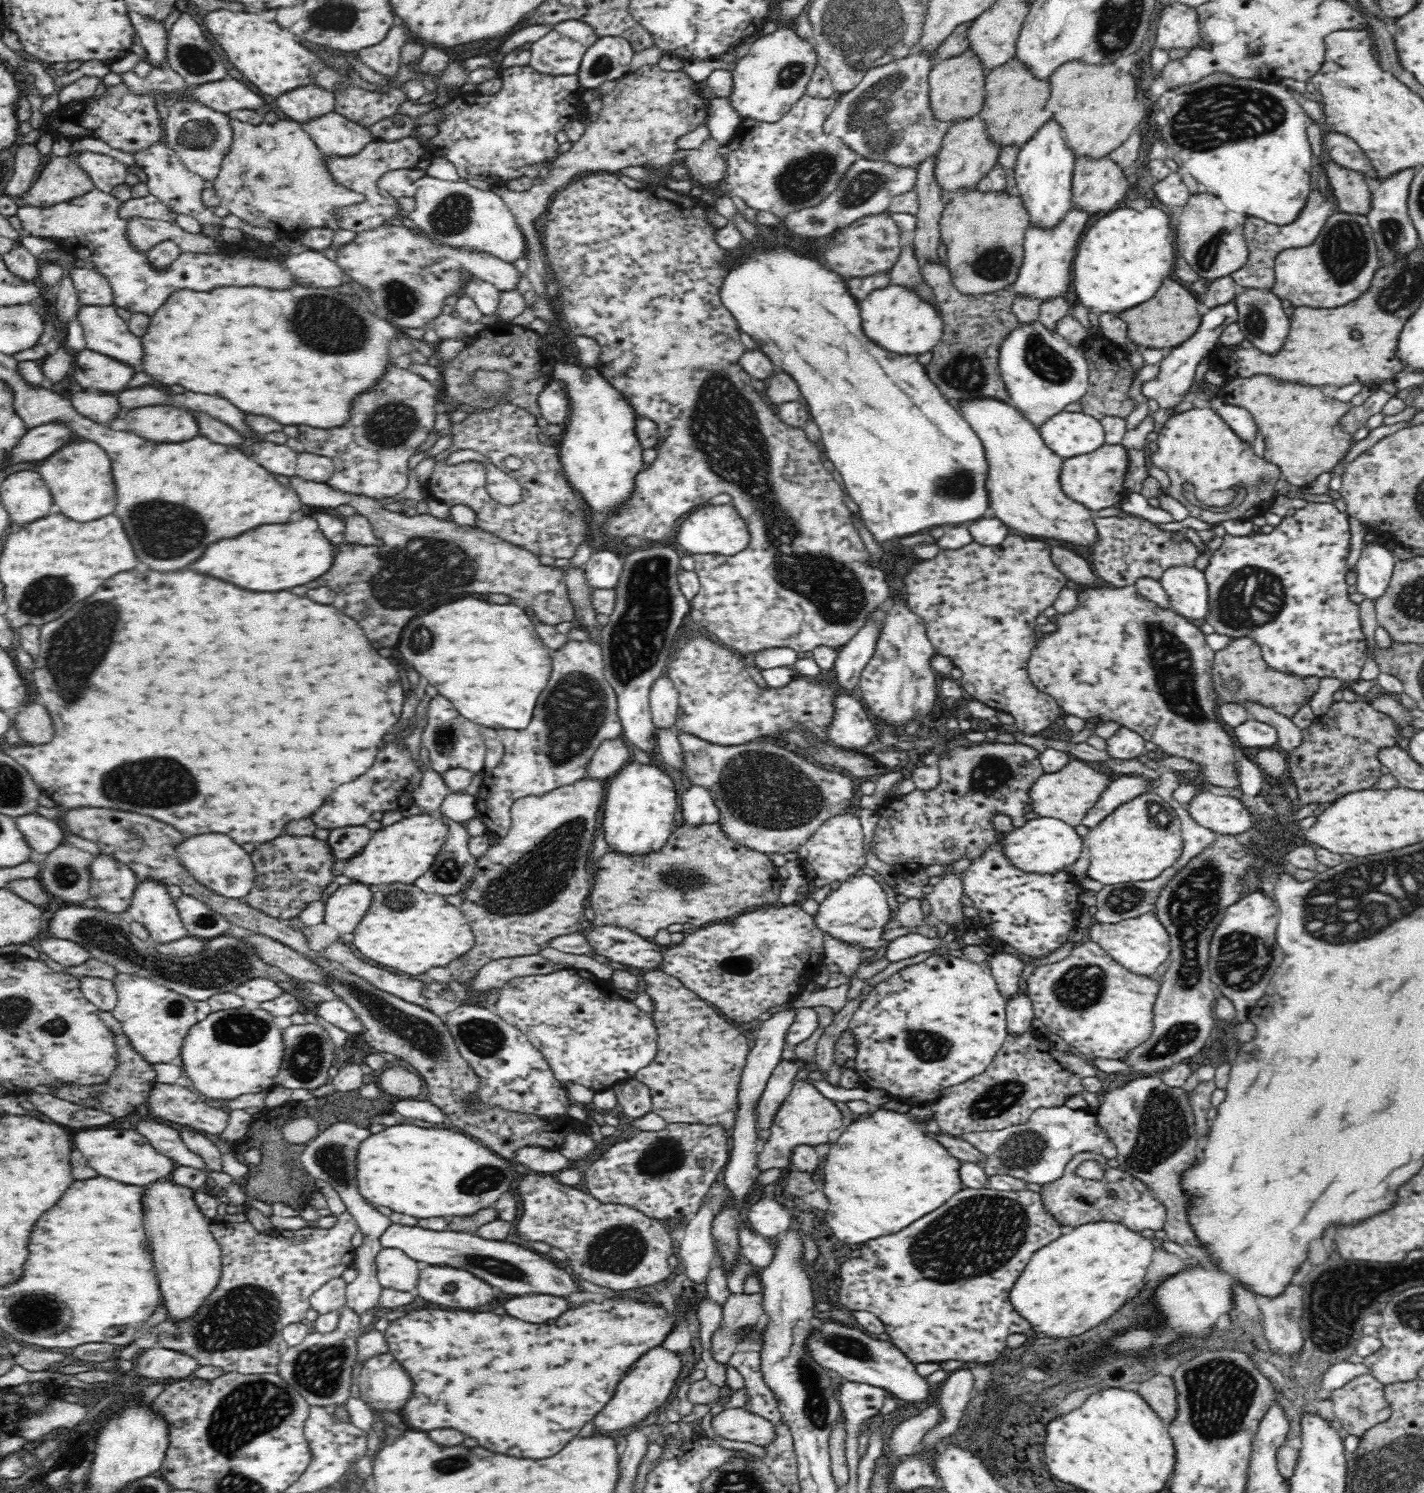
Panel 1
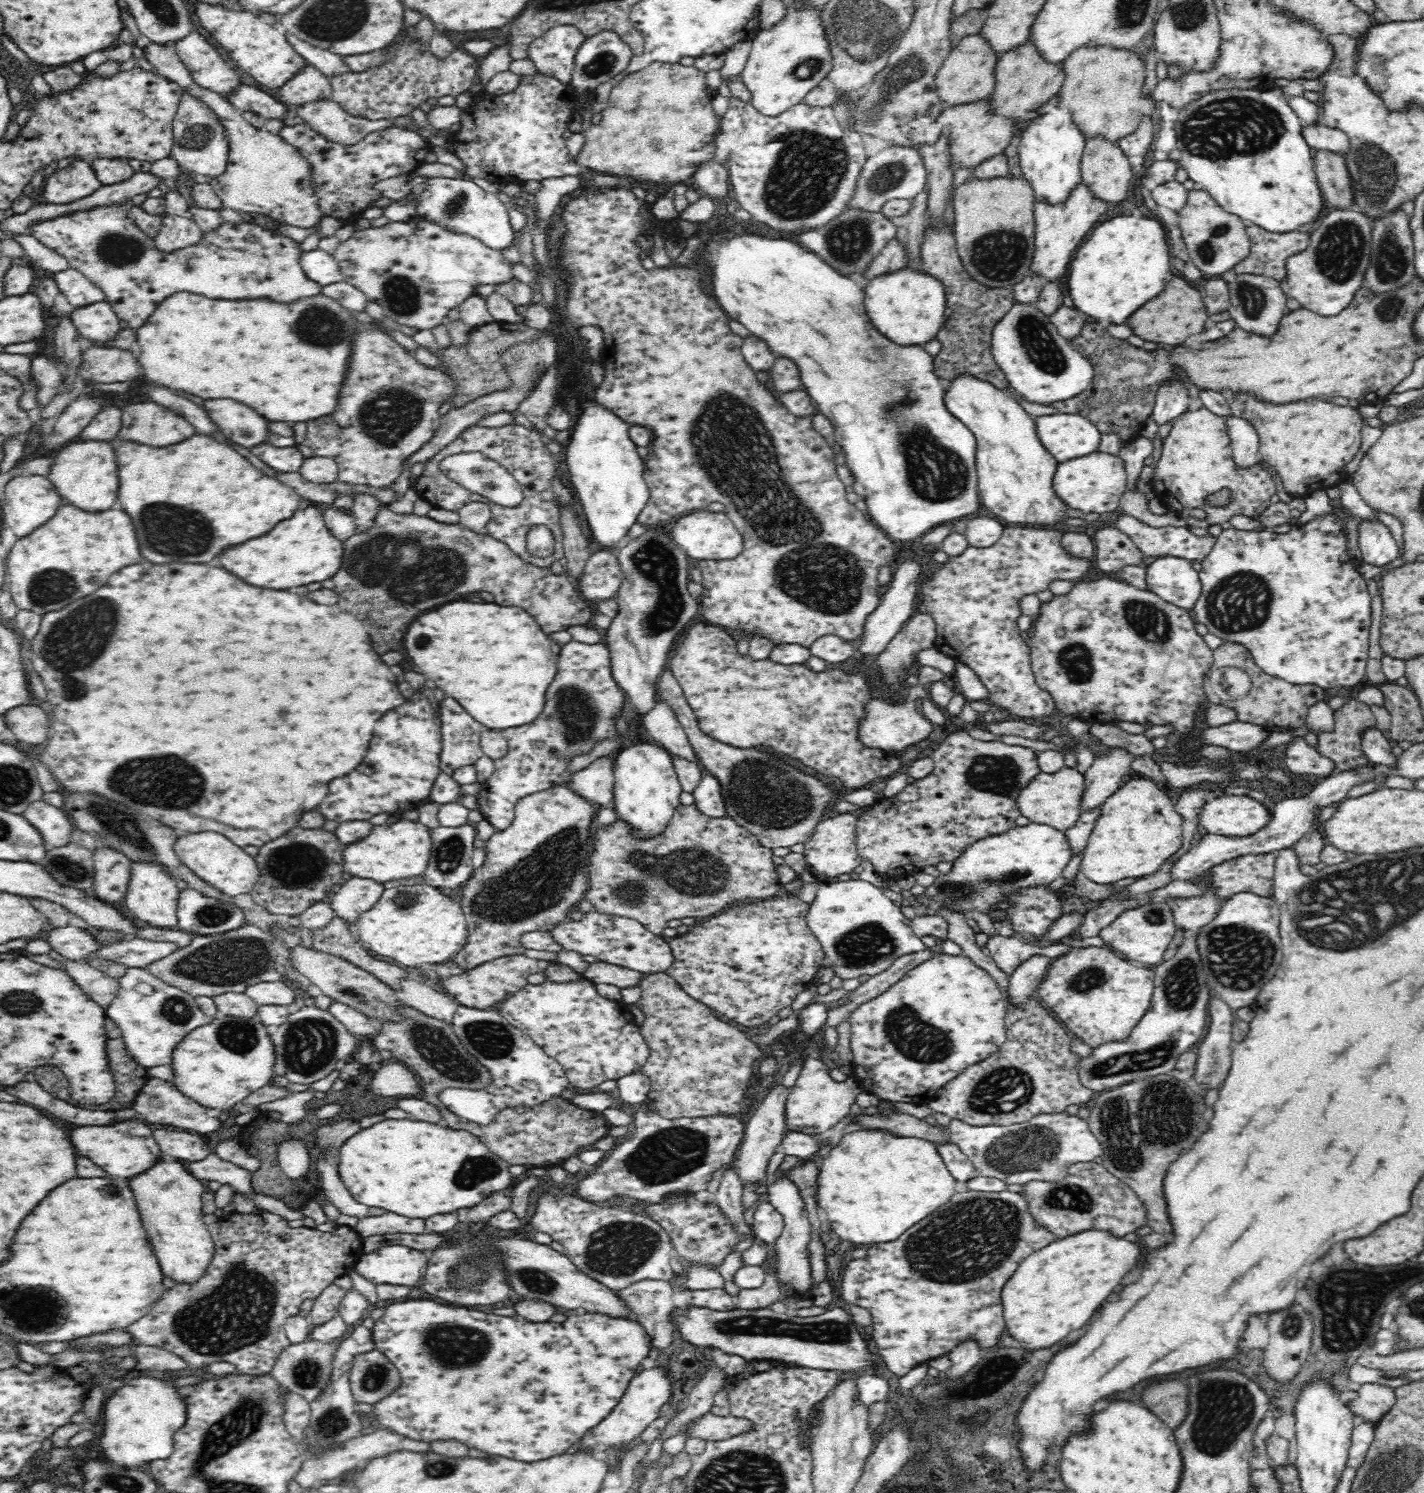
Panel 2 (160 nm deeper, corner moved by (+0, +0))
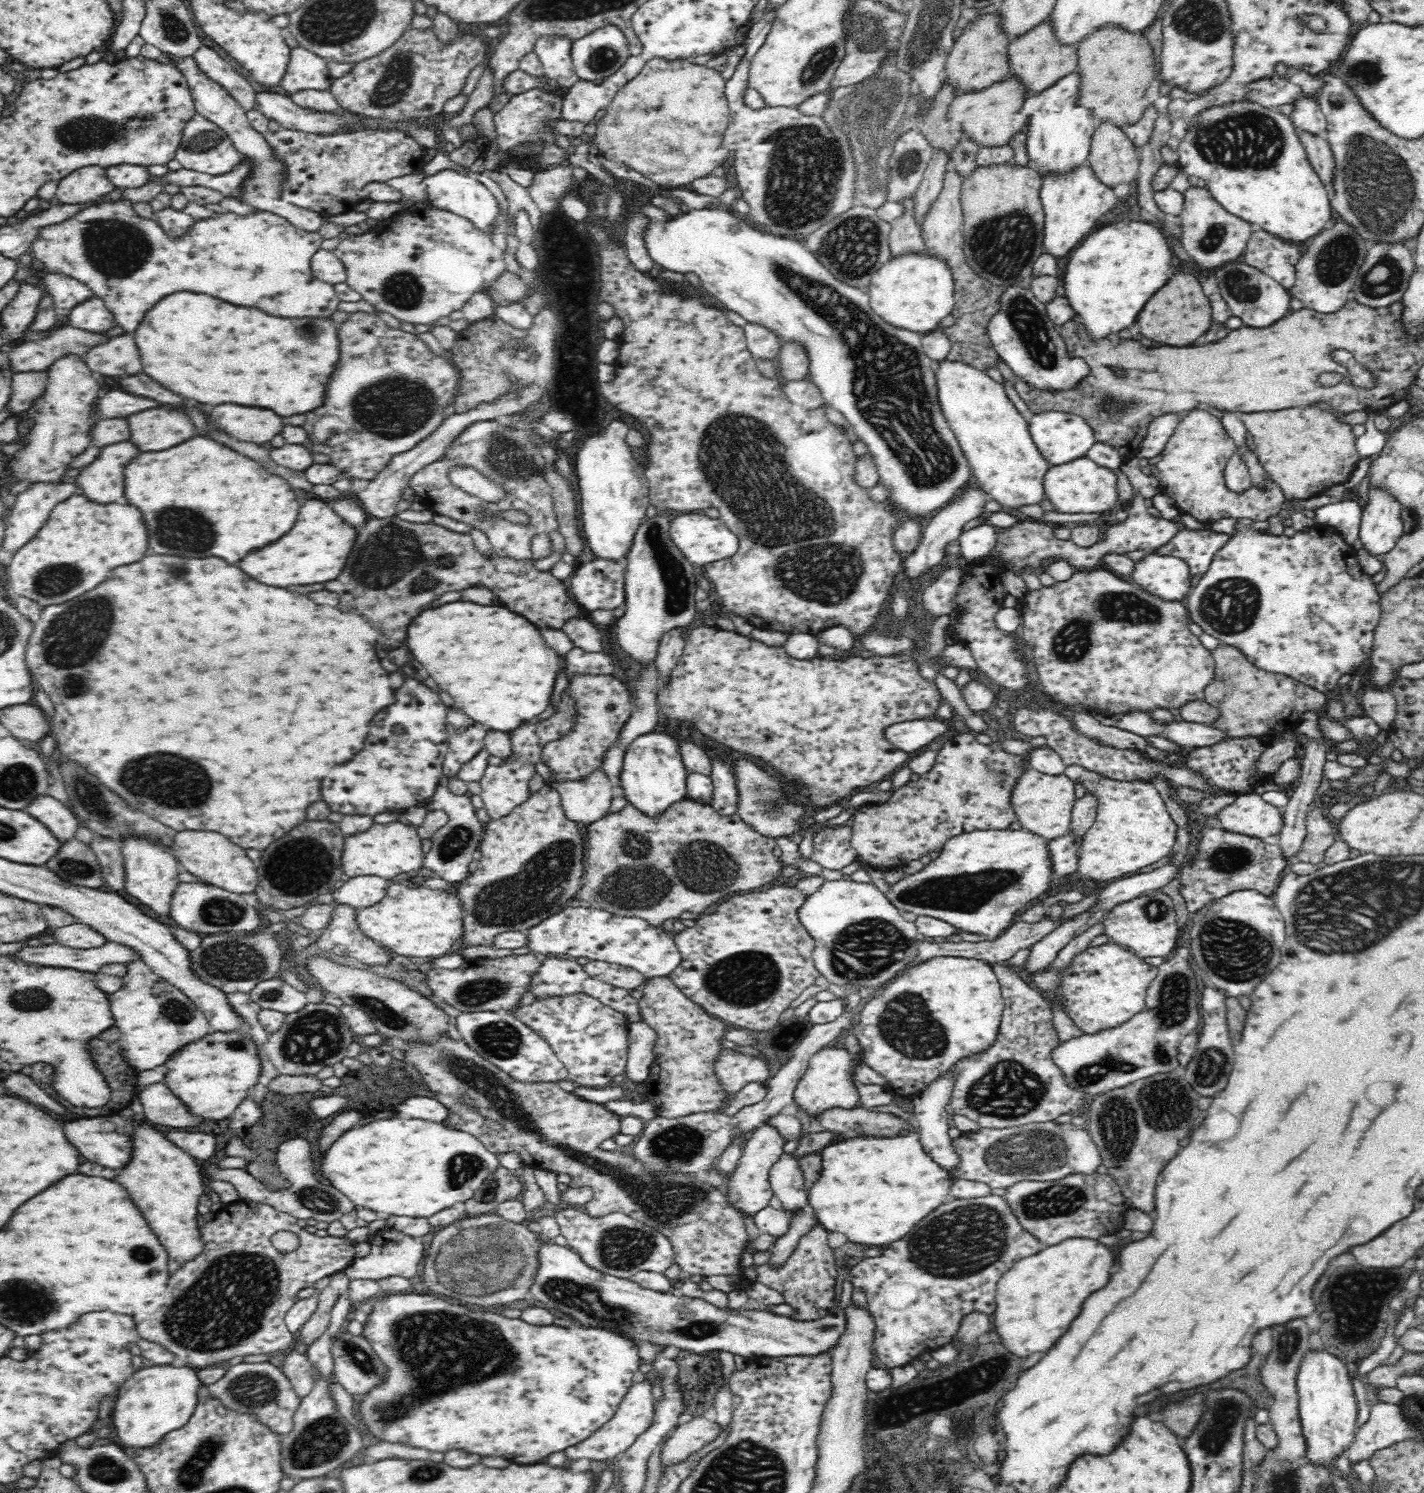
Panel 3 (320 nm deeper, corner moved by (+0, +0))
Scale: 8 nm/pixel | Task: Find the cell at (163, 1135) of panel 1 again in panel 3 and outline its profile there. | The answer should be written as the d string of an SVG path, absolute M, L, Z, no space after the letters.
M202 1131L168 1132L164 1136L168 1136L174 1146L178 1146L180 1150L187 1152L192 1159L198 1160L198 1162L207 1161L216 1150L216 1139L214 1136Z

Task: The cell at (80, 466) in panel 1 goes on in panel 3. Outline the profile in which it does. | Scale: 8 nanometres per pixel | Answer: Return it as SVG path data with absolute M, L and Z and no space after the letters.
M115 442L111 445L101 447L100 454L96 456L94 462L90 462L88 466L73 471L71 479L78 488L78 494L94 502L94 504L112 504L118 498L124 496L122 488L124 488L124 466L132 456L136 456L138 450L130 444L130 442Z

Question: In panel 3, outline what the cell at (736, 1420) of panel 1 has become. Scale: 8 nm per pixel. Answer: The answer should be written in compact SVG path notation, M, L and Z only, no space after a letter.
M702 1415L690 1416L673 1431L662 1446L662 1468L684 1462L692 1454L714 1442L720 1434L720 1424Z

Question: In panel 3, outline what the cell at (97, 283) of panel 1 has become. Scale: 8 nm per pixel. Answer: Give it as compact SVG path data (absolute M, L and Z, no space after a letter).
M49 272L44 276L44 286L54 297L56 308L63 313L95 296L90 286L64 273Z

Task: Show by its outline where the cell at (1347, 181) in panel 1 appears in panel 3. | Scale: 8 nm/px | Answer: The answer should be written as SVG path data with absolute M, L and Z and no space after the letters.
M1298 131L1298 134L1313 169L1317 172L1320 180L1328 188L1332 188L1334 174L1336 174L1336 161L1331 145L1324 136L1312 136L1304 131Z

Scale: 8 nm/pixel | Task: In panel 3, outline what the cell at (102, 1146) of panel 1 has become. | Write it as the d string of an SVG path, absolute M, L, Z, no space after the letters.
M102 1116L102 1118L88 1118L88 1120L78 1120L78 1122L68 1122L64 1126L64 1134L66 1138L78 1148L78 1152L96 1162L96 1164L102 1164L106 1168L112 1168L112 1170L122 1170L130 1164L132 1156L134 1156L134 1130L136 1130L136 1124L134 1122L128 1122L120 1116Z

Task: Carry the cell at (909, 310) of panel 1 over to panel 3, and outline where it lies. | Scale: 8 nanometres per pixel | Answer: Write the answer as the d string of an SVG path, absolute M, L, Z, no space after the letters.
M900 254L880 266L866 287L869 305L874 314L900 330L931 333L941 329L942 318L953 309L954 287L950 269L945 262L924 254Z

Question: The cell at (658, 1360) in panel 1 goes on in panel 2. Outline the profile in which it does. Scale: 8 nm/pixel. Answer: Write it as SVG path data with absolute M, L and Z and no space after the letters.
M664 1364L648 1366L637 1371L628 1382L620 1402L603 1418L596 1426L587 1430L582 1437L582 1448L592 1450L602 1447L611 1452L613 1448L630 1444L636 1441L638 1436L658 1418L658 1412L662 1406L672 1398L672 1382L670 1382L670 1370Z

